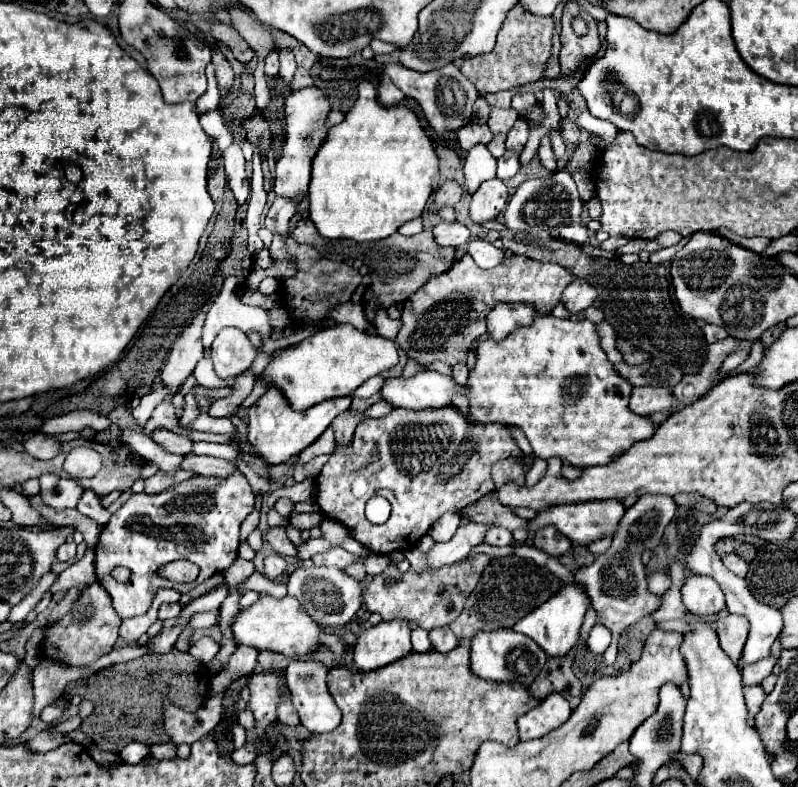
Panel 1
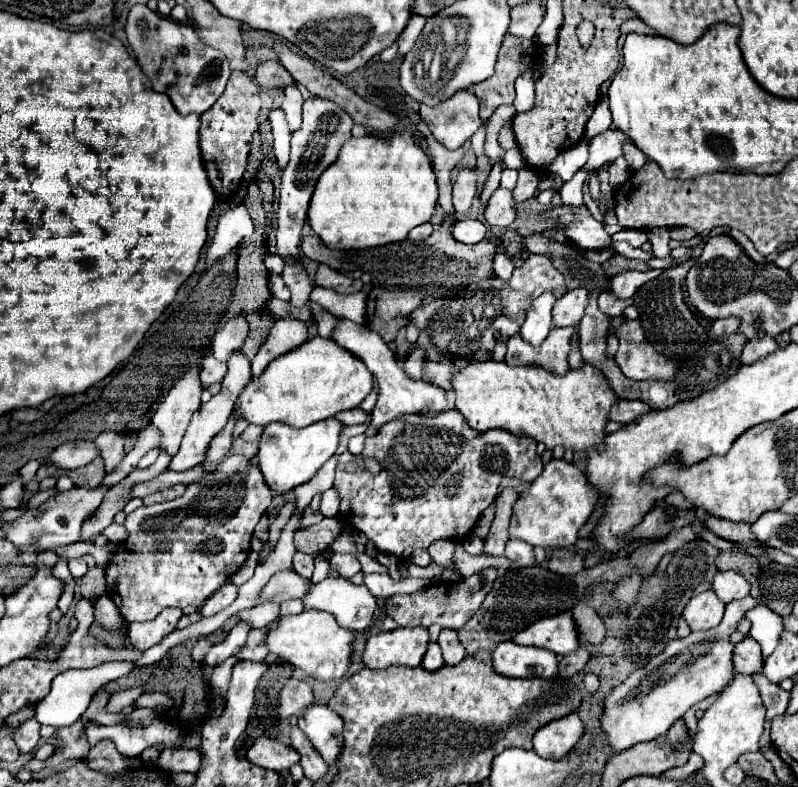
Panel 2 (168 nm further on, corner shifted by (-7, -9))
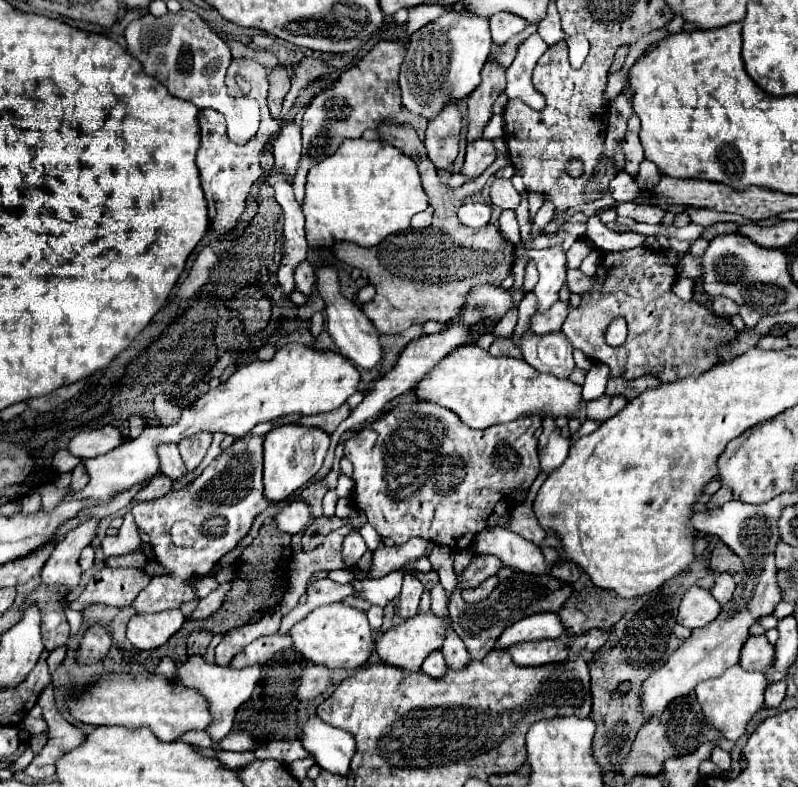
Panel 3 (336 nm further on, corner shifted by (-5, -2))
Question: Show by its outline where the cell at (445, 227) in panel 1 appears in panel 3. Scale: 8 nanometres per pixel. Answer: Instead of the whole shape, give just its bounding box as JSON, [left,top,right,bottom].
[457,203,491,227]

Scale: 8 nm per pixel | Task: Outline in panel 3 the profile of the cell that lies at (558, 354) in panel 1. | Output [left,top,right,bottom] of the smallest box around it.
[415,345,581,429]

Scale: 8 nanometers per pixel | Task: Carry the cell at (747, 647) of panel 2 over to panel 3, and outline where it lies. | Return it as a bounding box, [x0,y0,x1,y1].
[741,635,775,671]

